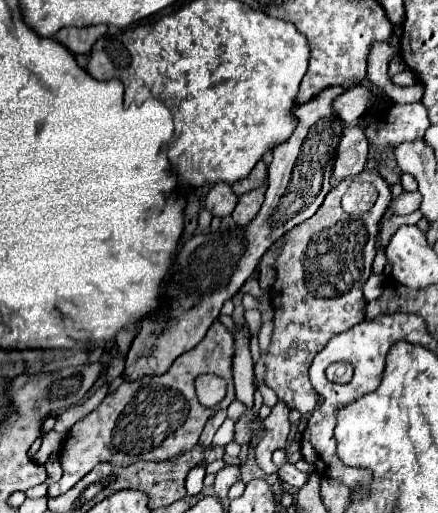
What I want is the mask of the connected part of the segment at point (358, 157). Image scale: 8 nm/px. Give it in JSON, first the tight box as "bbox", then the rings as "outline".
{"bbox":[333,126,369,180],"outline":[[[347,126],[339,142],[333,176],[337,180],[343,180],[347,176],[357,176],[359,172],[363,172],[367,162],[367,152],[369,152],[369,142],[363,130],[359,130],[357,126]]]}

